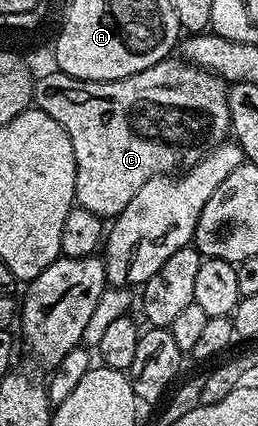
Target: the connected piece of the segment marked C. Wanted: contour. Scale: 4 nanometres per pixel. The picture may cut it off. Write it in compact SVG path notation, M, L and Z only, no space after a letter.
M182 58L162 60L149 66L149 70L141 70L129 78L121 78L120 80L82 80L58 70L50 71L45 73L40 80L38 77L34 81L33 104L45 114L49 114L49 118L57 121L69 134L69 142L73 142L73 150L75 151L75 204L98 216L104 218L119 216L121 210L125 210L125 206L129 206L133 194L137 194L137 190L141 190L141 186L145 186L145 182L149 182L149 178L170 173L172 170L178 169L175 168L178 164L183 164L182 166L197 164L228 139L231 130L229 102L227 101L228 85L220 80L215 73L206 72L204 68L199 68L196 64L189 64Z

